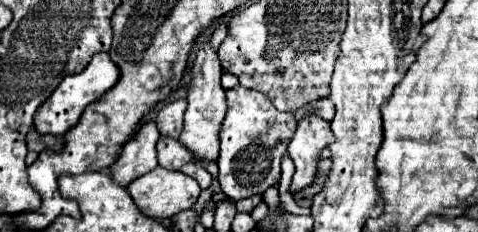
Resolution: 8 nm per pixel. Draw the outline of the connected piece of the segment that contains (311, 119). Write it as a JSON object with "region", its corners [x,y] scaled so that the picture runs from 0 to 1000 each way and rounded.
{"region":[[[642,491],[617,560],[613,603],[605,612],[605,664],[617,698],[617,750],[605,802],[609,845],[630,828],[634,810],[651,802],[667,724],[663,698],[672,690],[672,655],[701,603],[688,526],[672,517],[659,491]]]}

